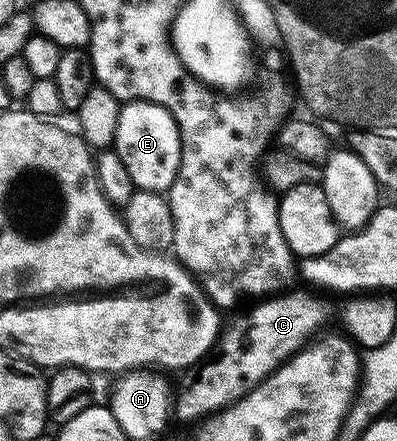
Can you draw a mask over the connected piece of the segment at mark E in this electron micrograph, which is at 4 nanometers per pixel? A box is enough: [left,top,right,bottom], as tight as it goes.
[113,100,181,193]

